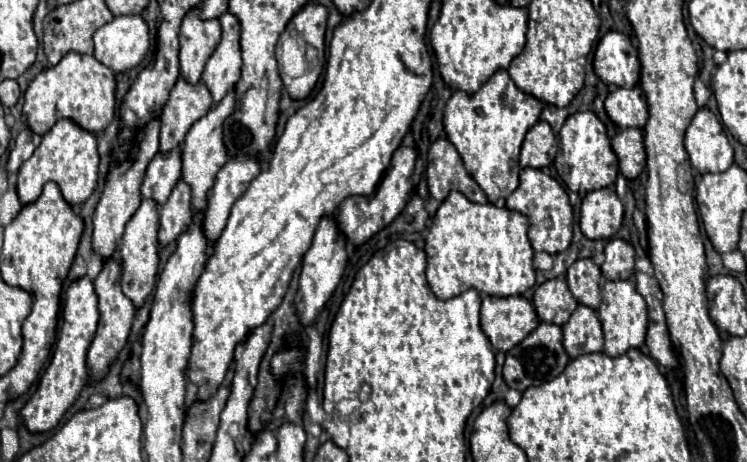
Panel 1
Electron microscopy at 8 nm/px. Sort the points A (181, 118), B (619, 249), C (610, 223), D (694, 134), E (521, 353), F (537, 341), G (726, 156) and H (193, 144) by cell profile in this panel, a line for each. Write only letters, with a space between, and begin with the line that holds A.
A
B
C
D G
E F
H

